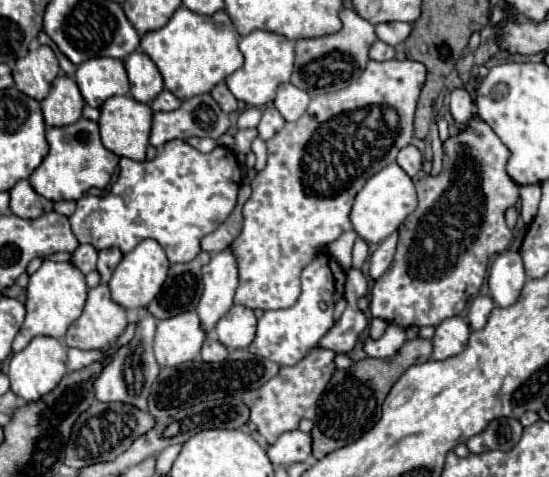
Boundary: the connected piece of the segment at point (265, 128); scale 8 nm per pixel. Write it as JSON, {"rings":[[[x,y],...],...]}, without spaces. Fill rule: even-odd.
{"rings":[[[267,106],[267,108],[263,110],[263,118],[261,118],[259,126],[257,126],[259,138],[261,138],[261,140],[269,140],[271,136],[275,136],[275,132],[279,132],[279,130],[283,128],[283,124],[285,124],[283,116],[281,116],[273,106]]]}

